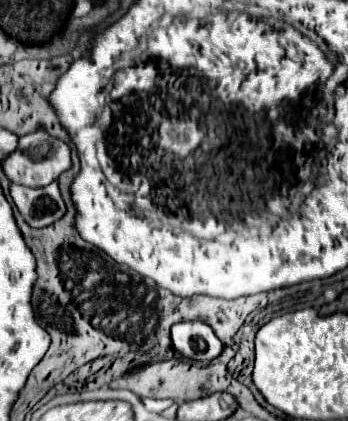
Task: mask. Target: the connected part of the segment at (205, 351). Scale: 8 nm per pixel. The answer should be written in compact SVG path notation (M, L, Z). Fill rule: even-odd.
M200 320L178 322L176 326L172 326L170 336L172 336L174 350L198 362L214 360L224 348L224 344L216 338L212 328Z

